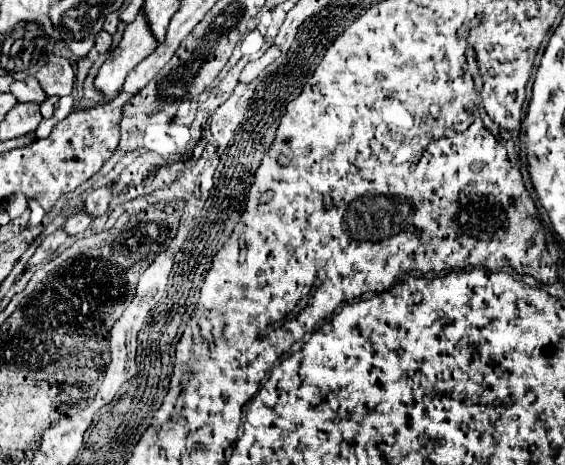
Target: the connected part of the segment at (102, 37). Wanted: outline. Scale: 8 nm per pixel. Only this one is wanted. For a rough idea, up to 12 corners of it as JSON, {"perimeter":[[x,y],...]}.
{"perimeter":[[97,34],[95,48],[99,54],[109,52],[111,34]]}

